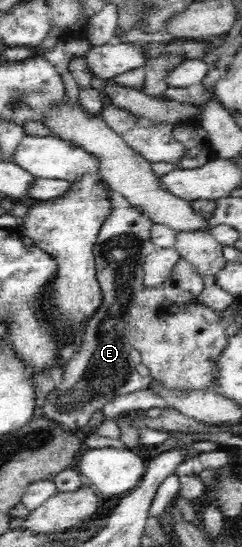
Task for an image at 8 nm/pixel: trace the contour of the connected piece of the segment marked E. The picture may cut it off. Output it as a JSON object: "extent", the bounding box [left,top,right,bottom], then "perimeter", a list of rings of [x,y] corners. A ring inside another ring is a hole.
{"extent":[41,191,155,431],"perimeter":[[[110,191],[110,203],[112,212],[102,223],[92,247],[102,304],[82,323],[82,344],[72,360],[62,368],[62,380],[56,382],[41,406],[42,416],[57,421],[66,431],[86,429],[94,412],[101,410],[104,404],[118,395],[144,390],[151,381],[149,376],[144,378],[136,371],[136,363],[130,359],[133,347],[130,345],[127,312],[134,296],[145,287],[145,256],[155,249],[150,240],[153,223],[136,211],[118,191]]]}

